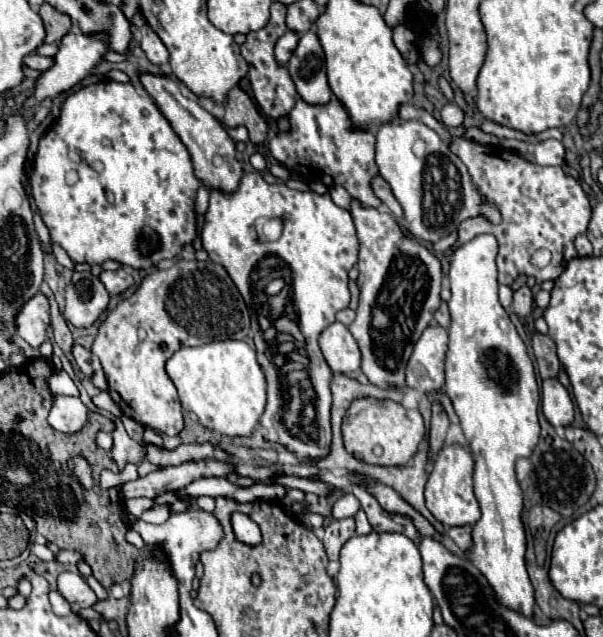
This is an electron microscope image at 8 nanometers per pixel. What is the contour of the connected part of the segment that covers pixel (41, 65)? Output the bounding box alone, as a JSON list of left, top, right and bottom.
[25,54,53,72]

